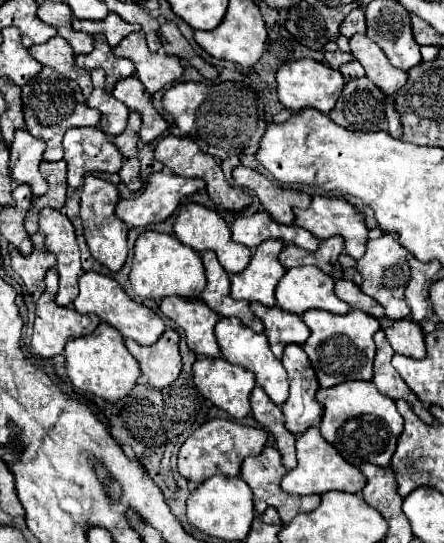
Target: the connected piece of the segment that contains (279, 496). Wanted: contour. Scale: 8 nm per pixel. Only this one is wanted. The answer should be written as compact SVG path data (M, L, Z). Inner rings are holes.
M265 447L259 455L255 457L247 457L241 465L241 477L247 481L247 485L251 487L253 491L253 503L255 503L255 511L261 515L269 505L273 505L277 511L279 511L279 517L283 523L289 523L297 513L309 513L309 511L315 511L319 507L319 495L311 495L311 497L297 497L297 495L289 495L285 493L279 483L281 483L281 477L285 475L285 467L281 463L281 455L277 449L273 447Z

